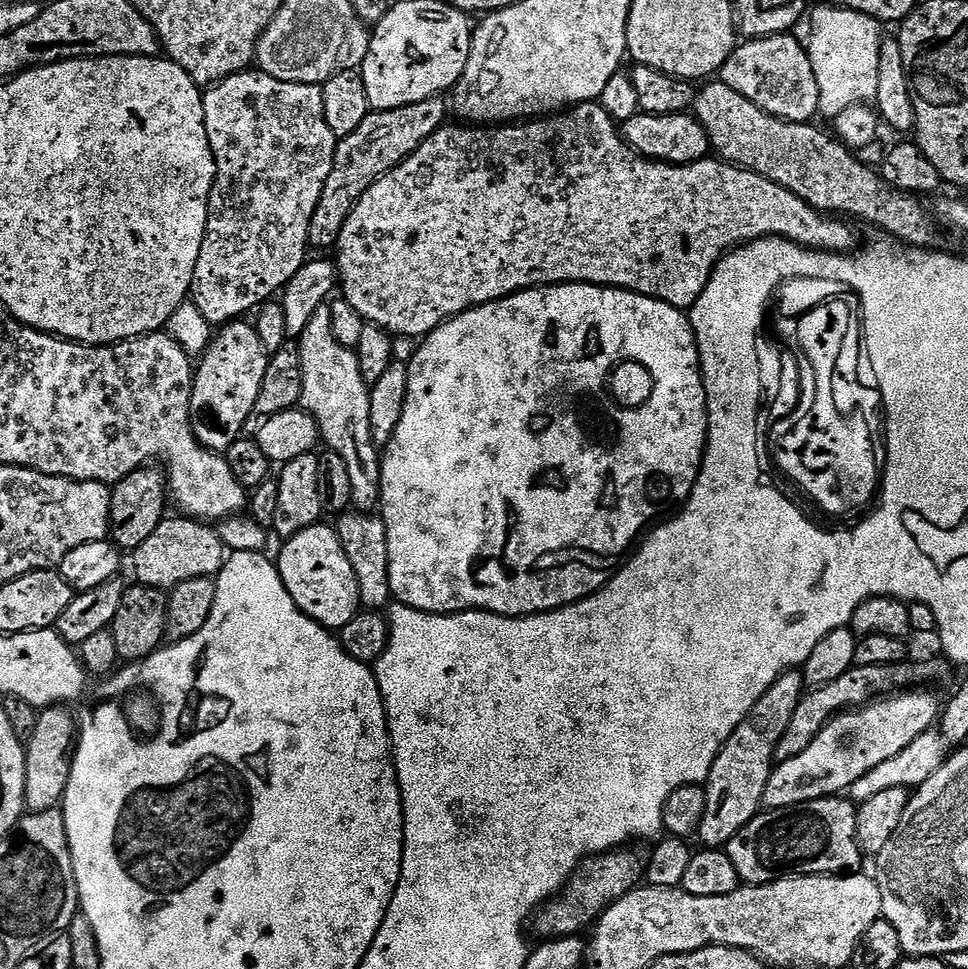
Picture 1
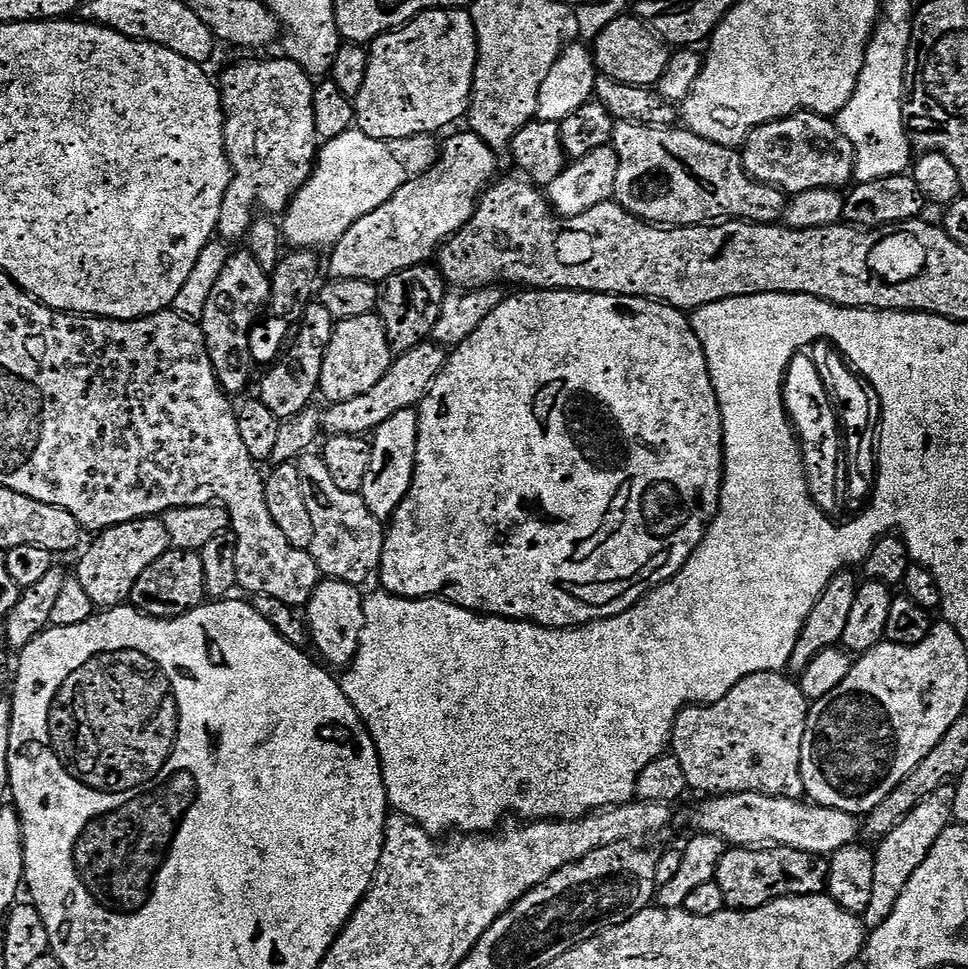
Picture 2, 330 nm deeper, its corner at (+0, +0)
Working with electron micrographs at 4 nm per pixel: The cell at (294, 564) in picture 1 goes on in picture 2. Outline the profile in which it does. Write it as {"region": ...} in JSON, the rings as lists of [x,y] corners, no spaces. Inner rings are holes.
{"region":[[[324,578],[321,579],[320,585],[316,587],[314,594],[307,602],[306,619],[308,630],[312,633],[312,643],[315,651],[320,651],[321,657],[319,656],[319,659],[333,669],[347,669],[358,654],[358,646],[364,633],[365,621],[365,597],[360,596],[360,592],[361,589],[357,585]]]}

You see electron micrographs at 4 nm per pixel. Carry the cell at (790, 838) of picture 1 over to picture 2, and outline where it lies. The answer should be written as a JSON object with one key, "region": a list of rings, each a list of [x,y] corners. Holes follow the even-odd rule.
{"region":[[[729,847],[727,854],[718,862],[716,884],[722,886],[722,898],[729,909],[748,912],[752,908],[761,908],[779,896],[819,896],[828,887],[828,860],[809,852],[799,852],[793,848],[763,848]]]}

